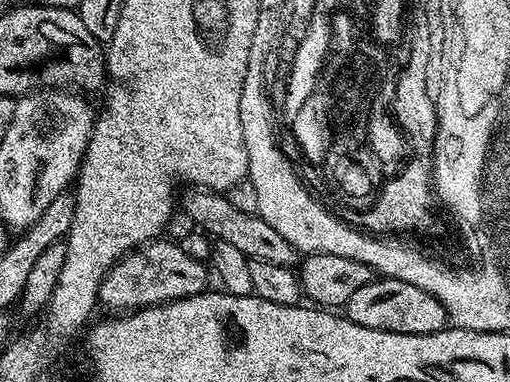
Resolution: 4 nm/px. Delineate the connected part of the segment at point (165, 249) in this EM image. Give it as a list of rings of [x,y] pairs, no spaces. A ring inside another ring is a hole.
[[[170,238],[151,240],[149,244],[141,244],[134,251],[127,252],[122,259],[110,267],[108,274],[102,280],[98,300],[101,307],[103,304],[104,307],[111,308],[111,313],[114,314],[125,314],[131,310],[150,308],[153,304],[167,304],[169,300],[188,298],[207,291],[206,272],[208,274],[207,265],[196,258],[188,258],[188,254],[184,254],[181,243]]]

